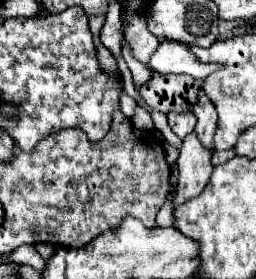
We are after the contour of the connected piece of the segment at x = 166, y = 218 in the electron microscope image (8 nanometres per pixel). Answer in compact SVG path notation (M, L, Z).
M174 193L172 197L165 201L164 205L159 210L156 217L156 225L159 227L170 227L174 225L173 211L172 211L172 199L174 199Z

